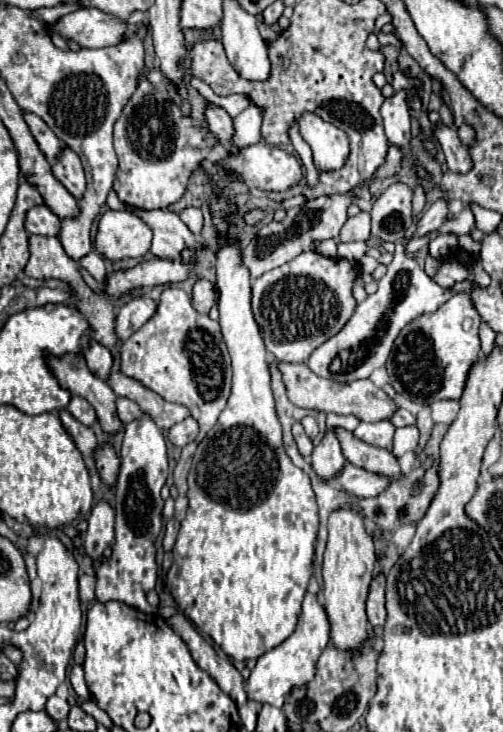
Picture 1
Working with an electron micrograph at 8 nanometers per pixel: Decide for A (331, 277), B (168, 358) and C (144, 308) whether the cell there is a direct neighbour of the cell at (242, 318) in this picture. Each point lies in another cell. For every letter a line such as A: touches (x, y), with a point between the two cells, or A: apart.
A: touches (256, 322)
B: touches (207, 431)
C: apart

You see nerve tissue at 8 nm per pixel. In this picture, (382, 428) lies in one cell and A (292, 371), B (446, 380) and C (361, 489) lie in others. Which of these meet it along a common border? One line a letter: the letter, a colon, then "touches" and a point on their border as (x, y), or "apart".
A: touches (374, 420)
B: apart
C: apart

